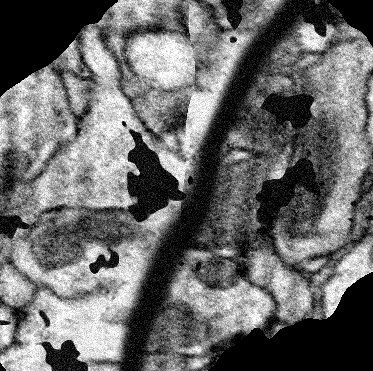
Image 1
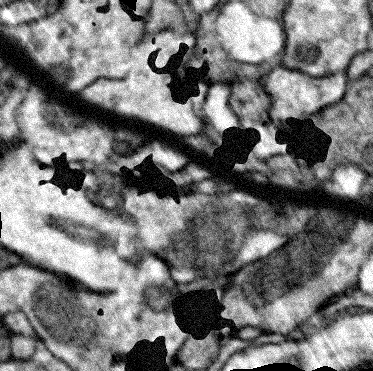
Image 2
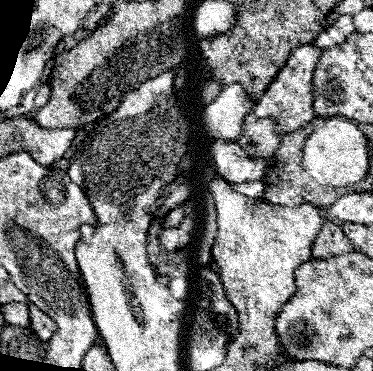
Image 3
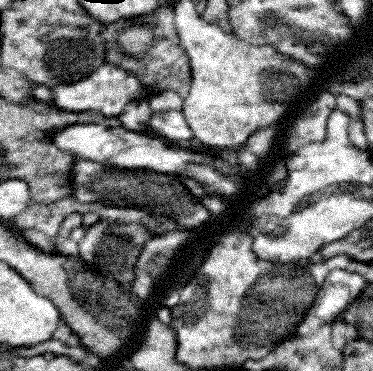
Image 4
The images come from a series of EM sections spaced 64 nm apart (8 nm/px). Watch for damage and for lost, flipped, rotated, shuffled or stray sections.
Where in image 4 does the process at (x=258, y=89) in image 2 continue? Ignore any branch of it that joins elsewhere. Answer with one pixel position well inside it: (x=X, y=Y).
(x=136, y=115)

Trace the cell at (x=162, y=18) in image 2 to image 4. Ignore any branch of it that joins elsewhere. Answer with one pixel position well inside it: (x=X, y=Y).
(x=215, y=14)

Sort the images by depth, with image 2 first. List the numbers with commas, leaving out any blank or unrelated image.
2, 3, 1, 4

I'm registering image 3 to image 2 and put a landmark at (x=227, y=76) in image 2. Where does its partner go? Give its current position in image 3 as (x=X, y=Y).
(x=281, y=164)

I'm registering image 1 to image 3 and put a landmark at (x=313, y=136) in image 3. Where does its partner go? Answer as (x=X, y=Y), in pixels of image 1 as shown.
(x=200, y=36)

